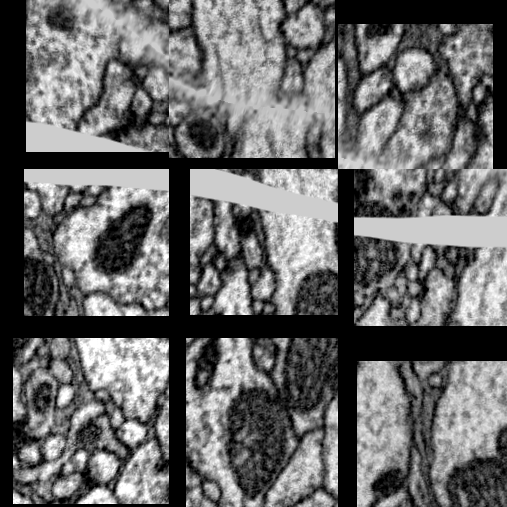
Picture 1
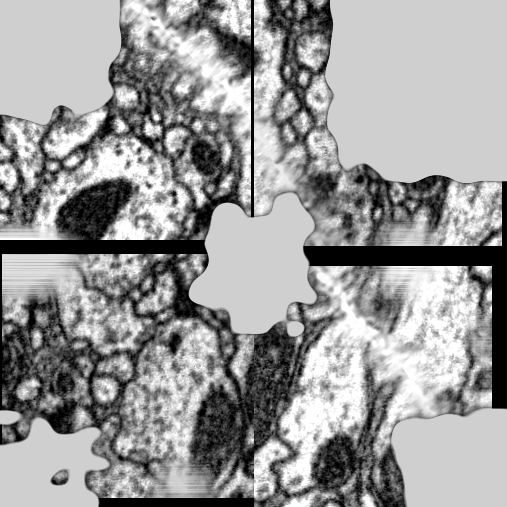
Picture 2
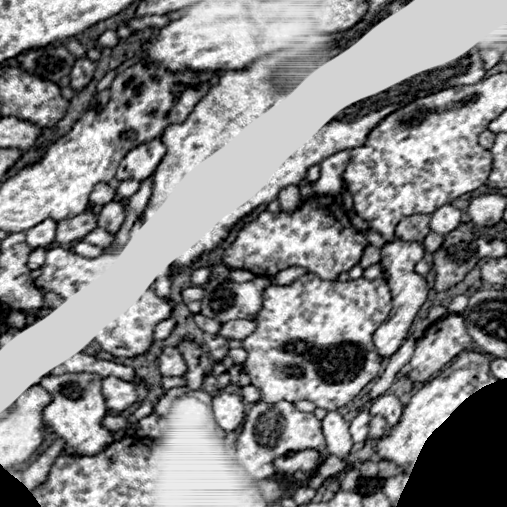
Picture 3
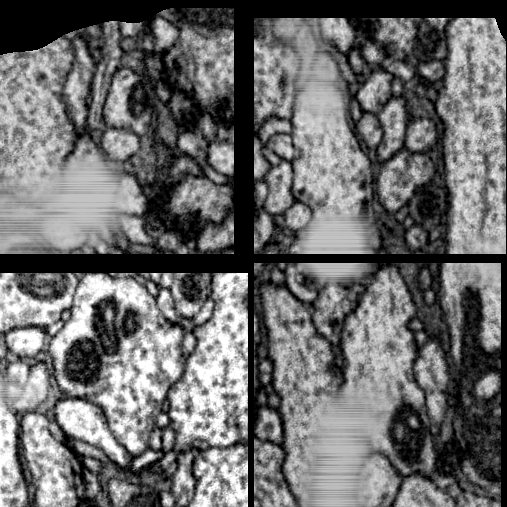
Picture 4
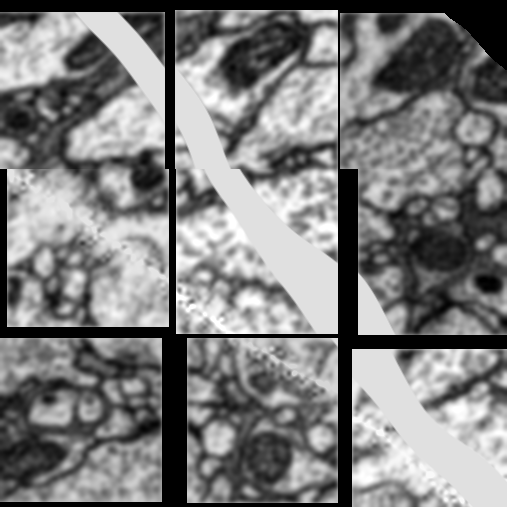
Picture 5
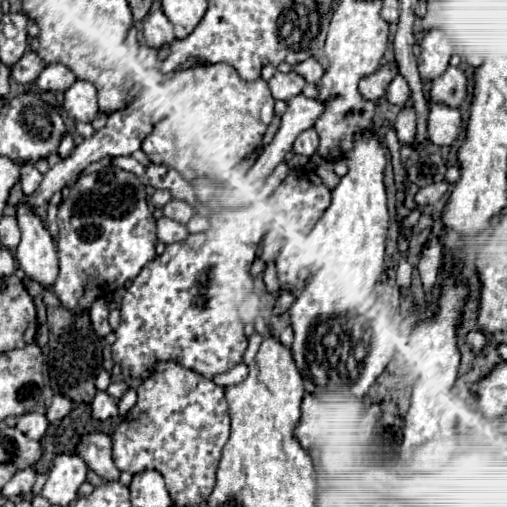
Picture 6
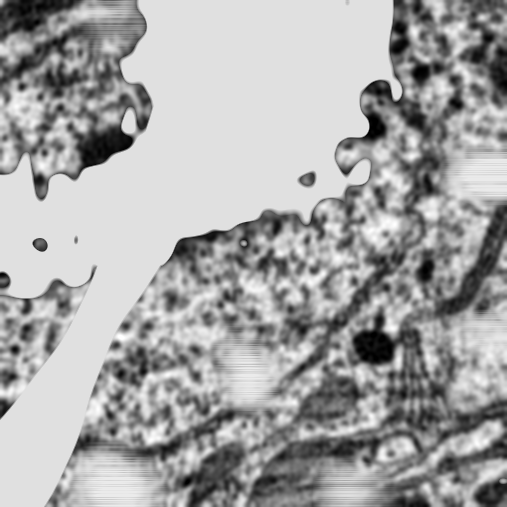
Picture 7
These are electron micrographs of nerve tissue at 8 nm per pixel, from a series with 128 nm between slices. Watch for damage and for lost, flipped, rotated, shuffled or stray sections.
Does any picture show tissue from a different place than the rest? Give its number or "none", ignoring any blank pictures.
7

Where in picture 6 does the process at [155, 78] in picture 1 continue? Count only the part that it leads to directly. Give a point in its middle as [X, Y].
[80, 101]

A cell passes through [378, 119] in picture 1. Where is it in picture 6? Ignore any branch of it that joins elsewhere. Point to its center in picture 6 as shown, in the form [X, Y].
[437, 47]

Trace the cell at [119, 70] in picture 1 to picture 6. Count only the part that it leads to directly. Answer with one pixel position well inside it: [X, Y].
[28, 130]

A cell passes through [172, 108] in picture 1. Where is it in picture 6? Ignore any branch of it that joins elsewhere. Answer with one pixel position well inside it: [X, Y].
[169, 232]

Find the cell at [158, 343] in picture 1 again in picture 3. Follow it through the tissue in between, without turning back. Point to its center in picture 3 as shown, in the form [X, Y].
[409, 292]

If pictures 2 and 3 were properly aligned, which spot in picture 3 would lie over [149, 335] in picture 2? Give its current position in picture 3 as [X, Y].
[384, 225]

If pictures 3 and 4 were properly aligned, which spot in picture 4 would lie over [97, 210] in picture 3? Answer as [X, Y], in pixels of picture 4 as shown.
[279, 209]

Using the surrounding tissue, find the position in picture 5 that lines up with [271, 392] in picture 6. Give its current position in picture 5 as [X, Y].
[312, 100]

